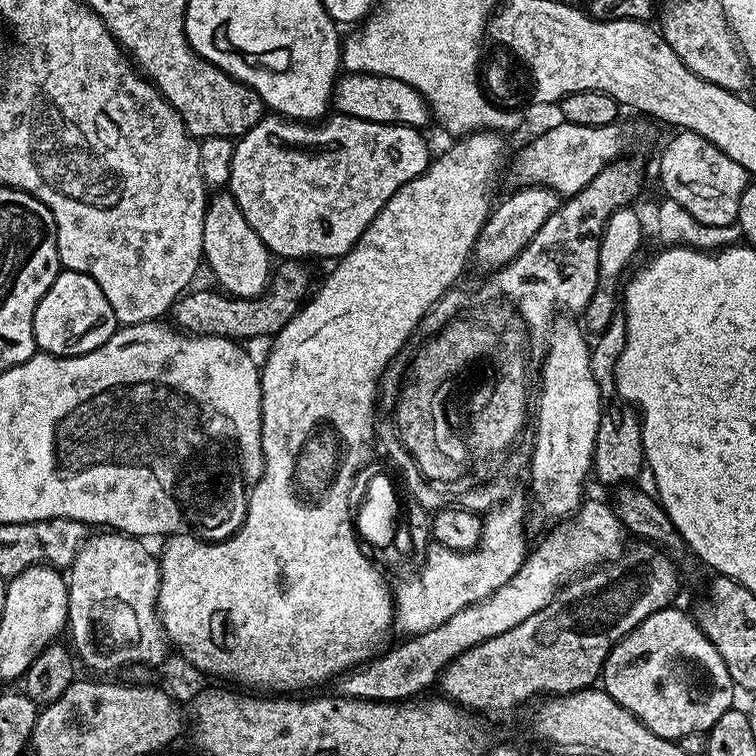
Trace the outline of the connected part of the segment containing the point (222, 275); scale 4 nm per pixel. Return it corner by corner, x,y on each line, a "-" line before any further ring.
220,190
216,196
207,201
204,209
204,225
202,226
202,246
204,247
203,263
212,271
219,287
227,295
237,300
254,300
268,290
268,281
274,271
274,260
267,246
254,234
254,226
246,222
242,210
238,210
238,202
234,202
232,193

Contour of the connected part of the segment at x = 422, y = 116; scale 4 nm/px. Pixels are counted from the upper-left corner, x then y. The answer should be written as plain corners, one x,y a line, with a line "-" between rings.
353,72
341,75
332,89
331,107
339,115
362,118
366,122
379,124
397,124
411,128
427,129
429,120
433,119
432,109
414,90
414,86
406,86
406,82
398,82
398,78
375,76
372,72

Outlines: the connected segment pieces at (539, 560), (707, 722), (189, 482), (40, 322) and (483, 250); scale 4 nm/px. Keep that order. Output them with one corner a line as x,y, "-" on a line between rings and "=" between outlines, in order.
585,499
573,516
553,528
556,529
537,548
535,545
529,551
524,565
518,574
514,574
514,578
510,578
510,582
498,586
498,590
494,590
494,594
482,602
466,606
466,610
460,610
442,626
428,630
421,636
411,636
403,641
405,644
397,648
389,647
375,658
353,668
351,672
345,672
338,680
339,695
349,700
408,702
427,693
424,691
439,681
454,658
498,634
506,634
506,630
514,630
514,626
526,622
530,614
542,610
550,603
557,595
562,580
567,581
585,570
595,569
611,561
608,559
625,547
624,523
616,517
611,503
603,504
600,500
=
669,606
650,614
646,622
630,630
630,634
623,636
612,647
604,660
602,688
610,694
610,698
614,698
614,702
630,710
630,714
634,714
647,728
654,730
654,734
679,742
684,735
707,733
714,722
718,722
718,718
726,714
726,710
734,707
734,685
730,670
722,654
718,654
714,642
706,638
706,634
689,613
687,616
682,609
676,607
=
207,437
207,441
200,441
200,444
191,448
187,456
180,460
176,469
176,500
181,508
183,519
194,528
195,535
203,541
212,543
214,541
227,540
238,531
244,524
245,512
248,509
247,493
248,484
239,461
229,453
223,455
221,452
226,448
225,443
217,437
=
61,270
34,310
37,349
52,356
90,354
90,350
98,350
102,342
109,340
117,327
116,315
110,310
110,302
106,302
106,294
102,294
94,278
81,272
=
520,186
512,191
516,192
510,193
501,204
499,201
488,213
488,221
482,226
472,248
474,264
480,268
495,270
510,263
531,242
534,234
542,230
542,222
557,212
562,203
561,197
552,188

